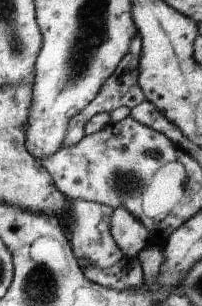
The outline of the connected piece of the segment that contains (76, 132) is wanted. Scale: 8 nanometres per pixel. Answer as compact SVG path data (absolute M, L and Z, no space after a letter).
M138 34L136 37L132 39L132 43L130 43L130 49L128 49L128 53L122 57L122 61L118 63L118 67L116 67L116 71L104 81L104 85L102 85L102 89L100 89L100 93L96 95L95 99L92 99L91 103L88 103L78 115L72 117L70 121L68 121L68 127L66 127L66 137L64 137L63 146L72 147L72 145L78 145L80 141L85 137L84 127L86 123L94 117L94 115L101 114L102 112L109 112L114 109L118 109L120 107L127 106L128 108L134 108L141 103L146 102L146 97L138 84L138 75L140 71L138 71L138 65L140 65L140 53L142 51L141 40Z

